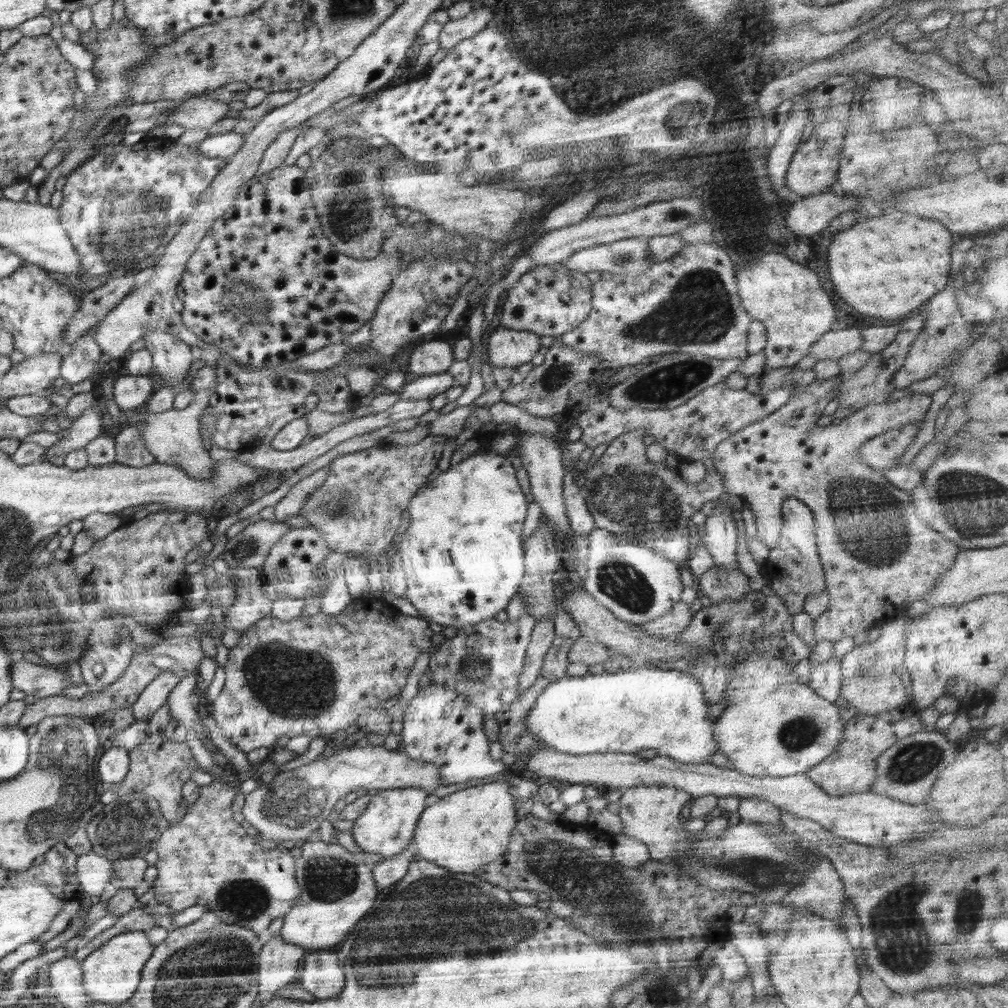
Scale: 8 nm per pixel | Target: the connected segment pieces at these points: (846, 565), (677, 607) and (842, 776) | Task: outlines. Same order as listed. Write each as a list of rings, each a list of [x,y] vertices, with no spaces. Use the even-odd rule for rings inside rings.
[[[840,373],[837,376],[828,378],[828,380],[824,380],[824,382],[815,381],[814,383],[811,383],[809,386],[805,387],[806,390],[804,392],[795,394],[794,398],[790,398],[790,402],[788,402],[788,404],[784,404],[784,406],[782,406],[779,410],[776,410],[776,412],[773,414],[762,418],[760,421],[756,421],[752,424],[749,424],[748,426],[745,426],[742,428],[742,430],[739,430],[738,432],[732,434],[732,436],[726,438],[725,441],[720,442],[720,444],[716,446],[714,452],[710,456],[712,458],[712,464],[714,465],[714,468],[717,469],[718,476],[720,476],[720,480],[722,480],[726,494],[736,494],[746,499],[746,502],[750,504],[750,509],[756,517],[756,537],[758,540],[760,540],[760,542],[766,544],[768,548],[773,549],[779,541],[782,525],[781,506],[788,497],[794,497],[798,500],[801,500],[813,512],[813,515],[815,516],[815,538],[817,542],[817,548],[826,548],[826,550],[817,551],[821,560],[821,565],[824,569],[825,588],[828,591],[830,597],[830,606],[828,607],[828,610],[826,610],[824,614],[820,615],[820,617],[815,621],[814,632],[817,642],[820,642],[820,640],[831,640],[836,642],[837,640],[846,637],[854,637],[859,633],[868,632],[877,623],[882,623],[888,619],[898,616],[900,613],[905,613],[908,610],[908,606],[910,606],[910,602],[923,600],[923,598],[925,598],[925,596],[929,593],[929,590],[932,590],[937,585],[937,580],[939,577],[947,570],[950,570],[950,567],[954,564],[958,553],[962,550],[962,548],[959,547],[955,542],[946,540],[942,533],[936,532],[936,530],[930,528],[917,516],[908,491],[896,488],[896,486],[888,482],[888,479],[886,479],[884,474],[884,470],[870,468],[870,466],[864,464],[855,455],[857,448],[861,447],[864,441],[869,441],[870,438],[878,436],[880,433],[908,424],[909,422],[915,423],[924,421],[926,413],[928,412],[932,403],[931,396],[926,394],[910,394],[900,400],[896,400],[895,402],[872,404],[866,406],[864,409],[857,410],[854,414],[848,418],[843,419],[836,426],[818,426],[816,422],[818,422],[818,420],[823,416],[824,409],[828,403],[831,402],[830,393],[832,393],[832,389],[835,387],[835,384],[837,384],[838,381],[842,381],[842,378],[844,377],[844,374]],[[832,496],[834,496],[836,500],[844,500],[844,502],[840,502],[840,508],[834,508],[836,504],[832,504],[832,502],[834,502],[834,498],[832,498]],[[864,530],[866,530],[866,534],[868,534],[868,536],[878,536],[878,538],[880,538],[880,536],[890,536],[890,538],[888,538],[888,542],[890,542],[890,544],[886,544],[886,546],[888,546],[888,566],[870,566],[870,564],[864,564],[864,562],[860,562],[860,560],[856,560],[854,556],[850,556],[850,554],[846,554],[846,552],[844,552],[844,548],[842,548],[842,544],[840,544],[840,540],[838,540],[838,534],[844,534],[844,532],[846,532],[846,534],[852,534],[852,536],[856,536],[856,532],[864,534]]]
[[[680,601],[671,606],[670,610],[662,618],[639,624],[637,627],[640,630],[645,630],[649,636],[676,636],[681,630],[691,624],[694,616],[695,614],[692,613],[690,604],[687,605]]]
[[[910,701],[880,715],[857,713],[846,722],[837,749],[822,762],[807,770],[806,774],[829,795],[842,796],[868,792],[877,777],[877,758],[895,742],[922,731],[922,723],[920,711],[912,706]]]

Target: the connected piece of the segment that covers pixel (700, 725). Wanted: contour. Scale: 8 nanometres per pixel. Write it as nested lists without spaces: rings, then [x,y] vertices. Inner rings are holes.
[[[646,666],[638,670],[625,670],[616,673],[604,671],[602,674],[586,673],[584,676],[569,676],[565,675],[556,680],[551,685],[546,686],[544,690],[536,697],[534,706],[530,709],[525,720],[525,727],[528,732],[531,732],[537,740],[540,740],[543,746],[551,747],[558,752],[568,754],[592,754],[592,753],[635,753],[638,750],[653,749],[660,756],[673,758],[674,760],[683,763],[704,764],[708,762],[710,756],[719,751],[717,742],[713,739],[715,722],[711,721],[708,714],[710,703],[705,700],[703,688],[698,680],[690,676],[687,671],[678,671],[670,666]]]

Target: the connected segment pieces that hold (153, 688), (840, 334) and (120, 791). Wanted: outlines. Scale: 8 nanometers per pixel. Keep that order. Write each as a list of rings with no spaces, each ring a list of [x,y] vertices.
[[[166,670],[150,682],[144,692],[137,698],[137,701],[130,706],[135,720],[149,721],[152,714],[167,702],[172,689],[183,677],[180,674],[174,674],[173,670]]]
[[[858,328],[830,331],[818,338],[818,342],[810,348],[809,355],[818,360],[838,360],[846,354],[857,352],[862,348],[862,344],[862,332]]]
[[[163,732],[148,733],[145,742],[130,751],[129,757],[131,763],[127,775],[122,782],[111,785],[110,790],[102,794],[102,804],[108,805],[113,800],[130,793],[144,793],[159,802],[161,815],[166,820],[166,827],[176,826],[184,818],[189,803],[182,796],[182,785],[190,781],[191,771],[198,769],[190,746],[185,742],[168,740]]]

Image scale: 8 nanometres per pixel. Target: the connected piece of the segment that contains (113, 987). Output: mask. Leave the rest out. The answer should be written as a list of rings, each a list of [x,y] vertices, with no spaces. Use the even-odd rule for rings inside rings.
[[[130,931],[111,938],[81,962],[83,985],[87,995],[92,1000],[109,1005],[128,1001],[137,992],[142,968],[145,968],[144,964],[154,950],[155,946],[152,946],[144,931]]]

